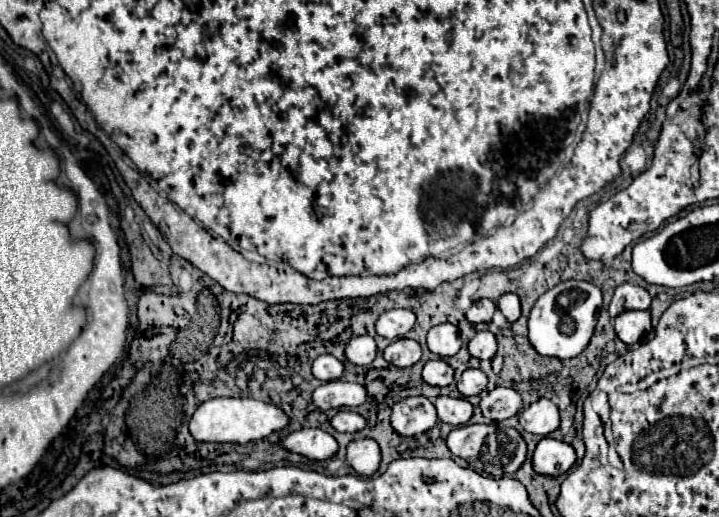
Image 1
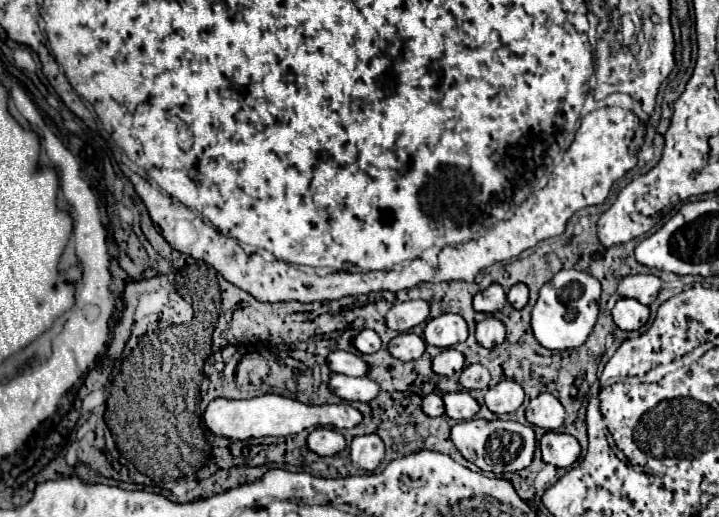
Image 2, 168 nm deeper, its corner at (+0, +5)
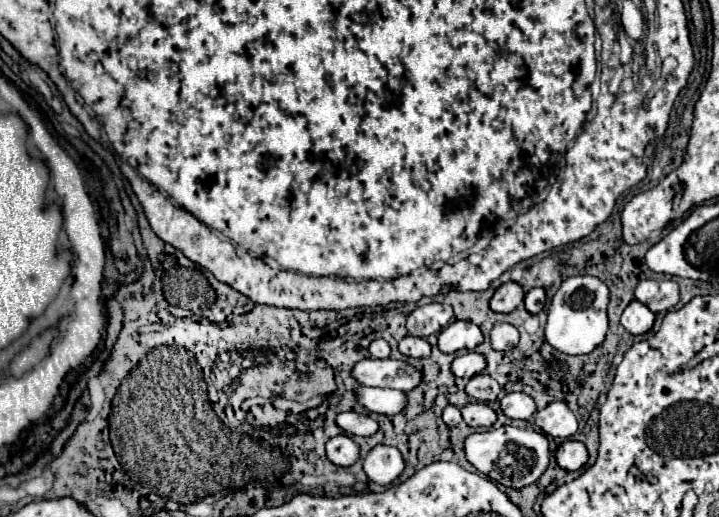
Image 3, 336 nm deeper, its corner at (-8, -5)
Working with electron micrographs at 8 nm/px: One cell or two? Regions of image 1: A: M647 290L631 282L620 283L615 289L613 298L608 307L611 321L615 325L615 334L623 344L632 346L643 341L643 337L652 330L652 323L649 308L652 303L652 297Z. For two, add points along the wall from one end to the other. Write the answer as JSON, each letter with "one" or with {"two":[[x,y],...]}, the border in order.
{"A":{"two":[[648,310],[626,309],[612,321]]}}

